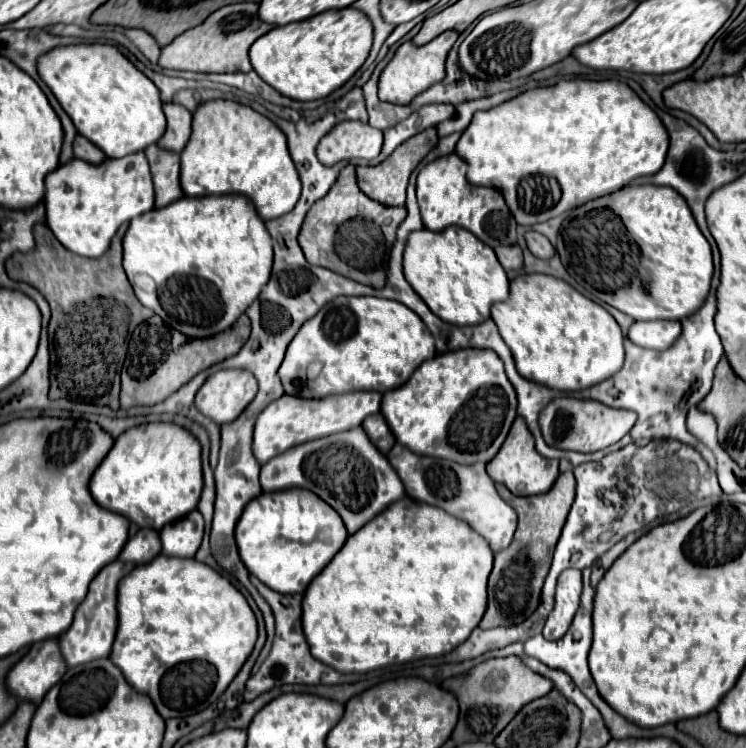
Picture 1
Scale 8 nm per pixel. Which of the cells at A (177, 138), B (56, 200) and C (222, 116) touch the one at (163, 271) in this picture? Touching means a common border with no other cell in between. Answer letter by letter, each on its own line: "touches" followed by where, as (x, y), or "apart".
A: apart
B: touches (141, 215)
C: touches (232, 193)

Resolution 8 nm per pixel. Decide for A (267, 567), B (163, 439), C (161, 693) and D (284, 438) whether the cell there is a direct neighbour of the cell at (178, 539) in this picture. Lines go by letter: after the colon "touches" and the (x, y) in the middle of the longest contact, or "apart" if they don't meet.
A: apart
B: touches (178, 519)
C: touches (176, 556)
D: apart

